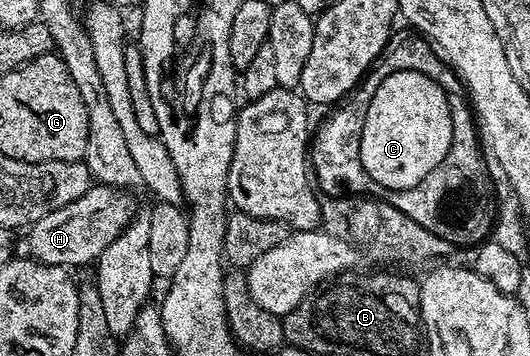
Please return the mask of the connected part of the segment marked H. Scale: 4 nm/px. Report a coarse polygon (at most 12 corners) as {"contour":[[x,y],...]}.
{"contour":[[94,184],[28,226],[28,256],[92,266],[131,221],[128,195]]}

